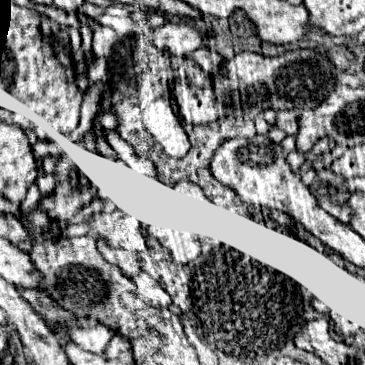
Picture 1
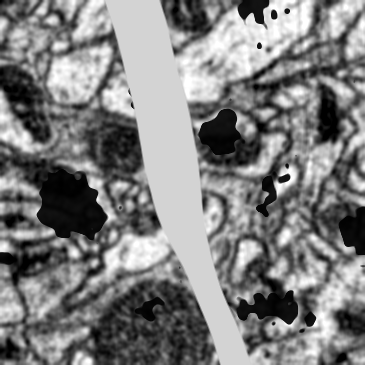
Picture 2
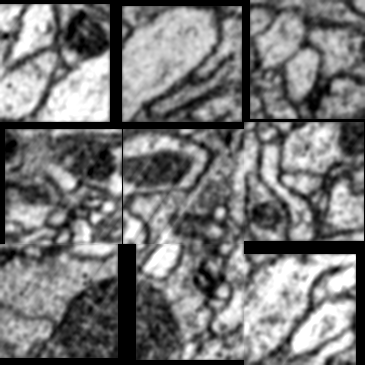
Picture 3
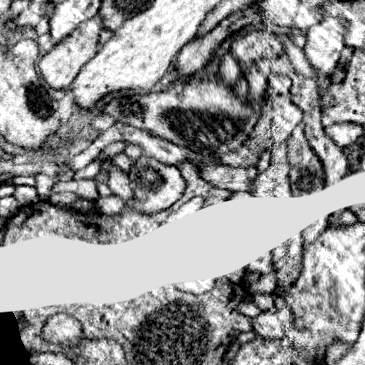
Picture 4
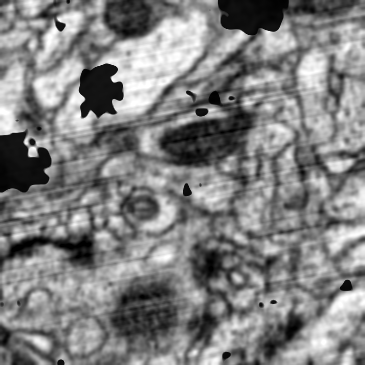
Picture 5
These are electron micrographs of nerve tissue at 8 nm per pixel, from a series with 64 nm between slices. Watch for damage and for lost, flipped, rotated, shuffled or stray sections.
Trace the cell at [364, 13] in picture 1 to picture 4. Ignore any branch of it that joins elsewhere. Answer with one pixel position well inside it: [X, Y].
[62, 66]

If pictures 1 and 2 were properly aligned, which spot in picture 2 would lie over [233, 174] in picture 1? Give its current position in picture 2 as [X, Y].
[212, 226]

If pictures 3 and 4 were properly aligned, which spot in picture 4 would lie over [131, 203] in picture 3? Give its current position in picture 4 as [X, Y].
[170, 153]

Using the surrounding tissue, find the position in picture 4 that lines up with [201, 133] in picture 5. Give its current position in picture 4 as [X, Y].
[214, 127]

